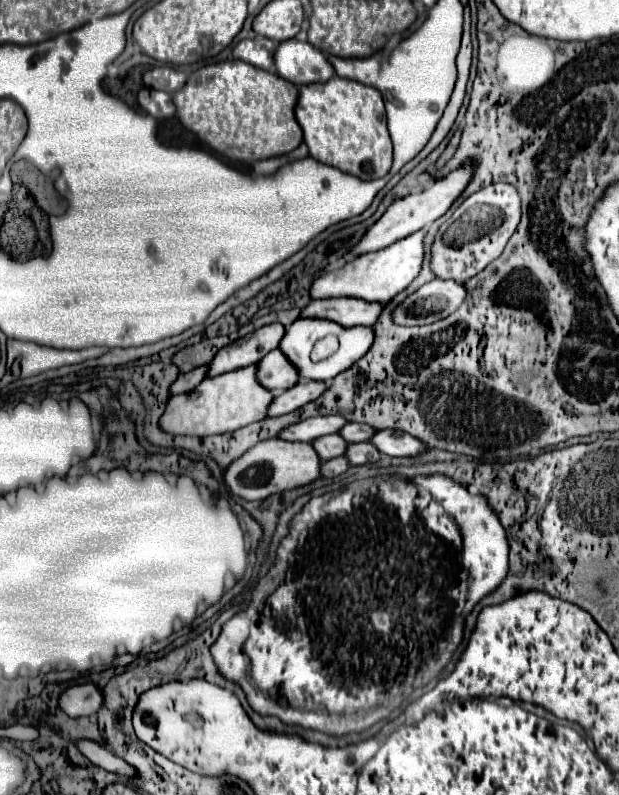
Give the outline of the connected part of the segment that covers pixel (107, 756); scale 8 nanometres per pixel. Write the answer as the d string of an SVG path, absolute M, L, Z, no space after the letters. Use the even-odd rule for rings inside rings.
M82 738L82 740L76 740L74 744L92 764L96 764L96 766L108 770L108 772L114 772L118 776L124 776L124 778L134 778L136 776L136 770L130 764L126 764L122 758L118 758L114 752L100 746L98 742Z

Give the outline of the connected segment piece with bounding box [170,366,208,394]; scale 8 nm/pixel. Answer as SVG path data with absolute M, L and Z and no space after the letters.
M198 366L198 368L194 368L194 370L186 372L186 374L180 374L178 380L172 384L170 392L172 394L190 392L190 390L194 390L194 386L198 386L206 378L206 374L208 374L208 366Z

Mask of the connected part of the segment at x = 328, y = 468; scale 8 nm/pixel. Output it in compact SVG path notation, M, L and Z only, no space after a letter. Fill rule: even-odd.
M340 456L340 458L334 458L334 460L322 462L322 476L324 478L334 478L334 476L344 474L348 468L350 468L348 458L346 456Z

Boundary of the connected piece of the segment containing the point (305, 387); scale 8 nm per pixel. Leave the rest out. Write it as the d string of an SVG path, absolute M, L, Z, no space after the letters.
M300 380L294 388L278 394L274 398L274 402L268 408L268 416L282 416L282 414L294 412L294 410L306 406L308 402L314 402L316 398L320 398L326 392L326 388L328 388L326 382Z

